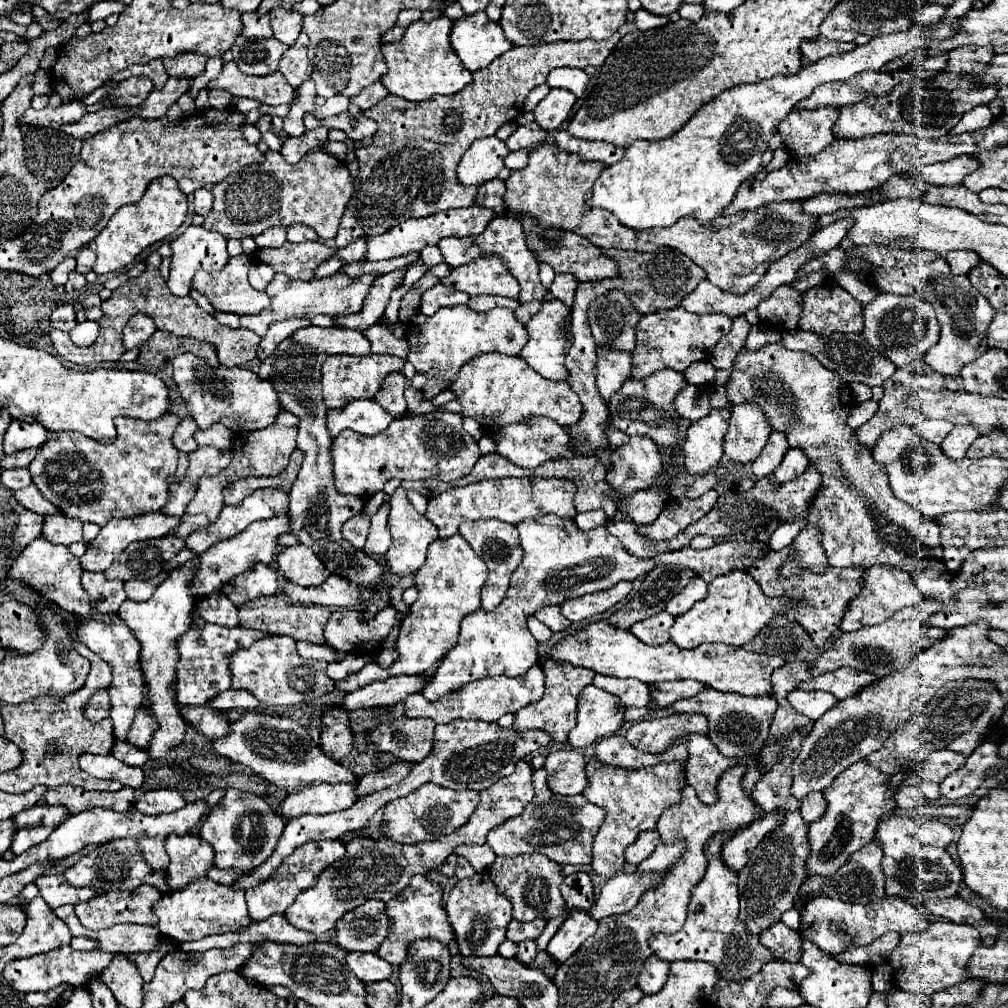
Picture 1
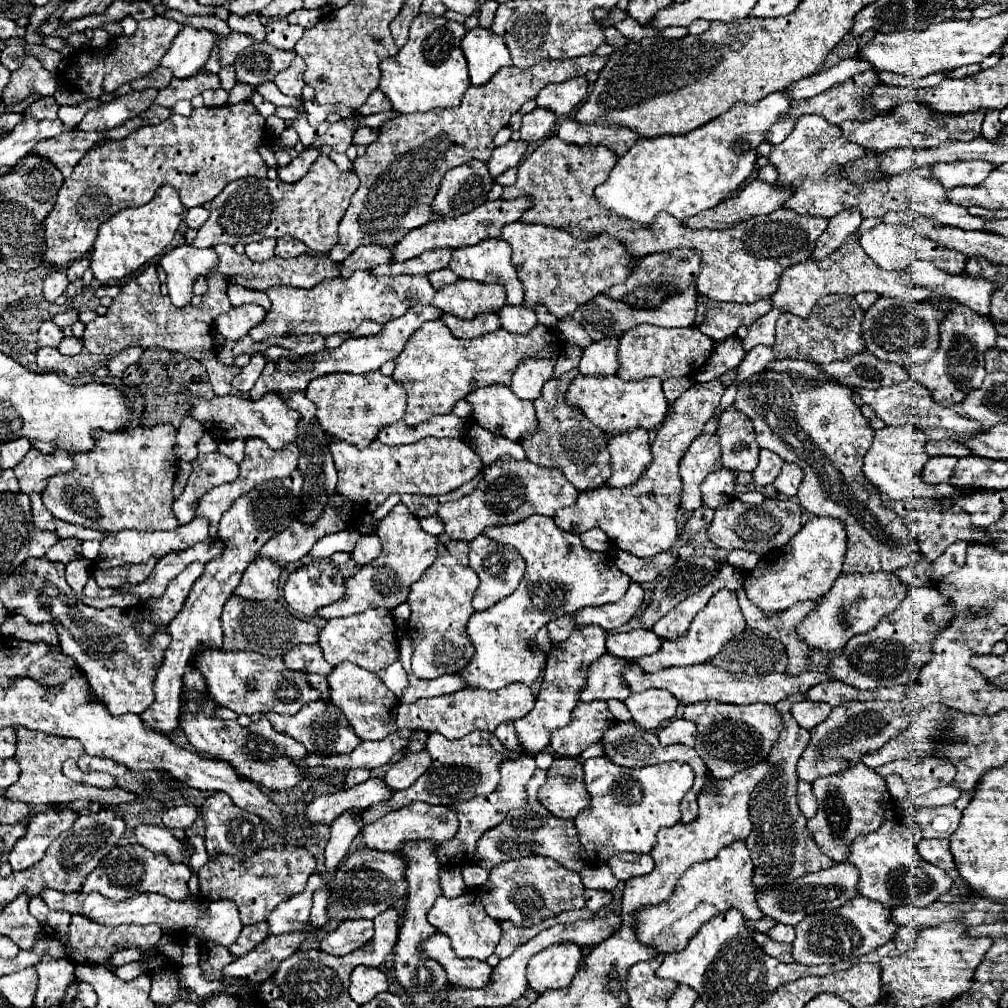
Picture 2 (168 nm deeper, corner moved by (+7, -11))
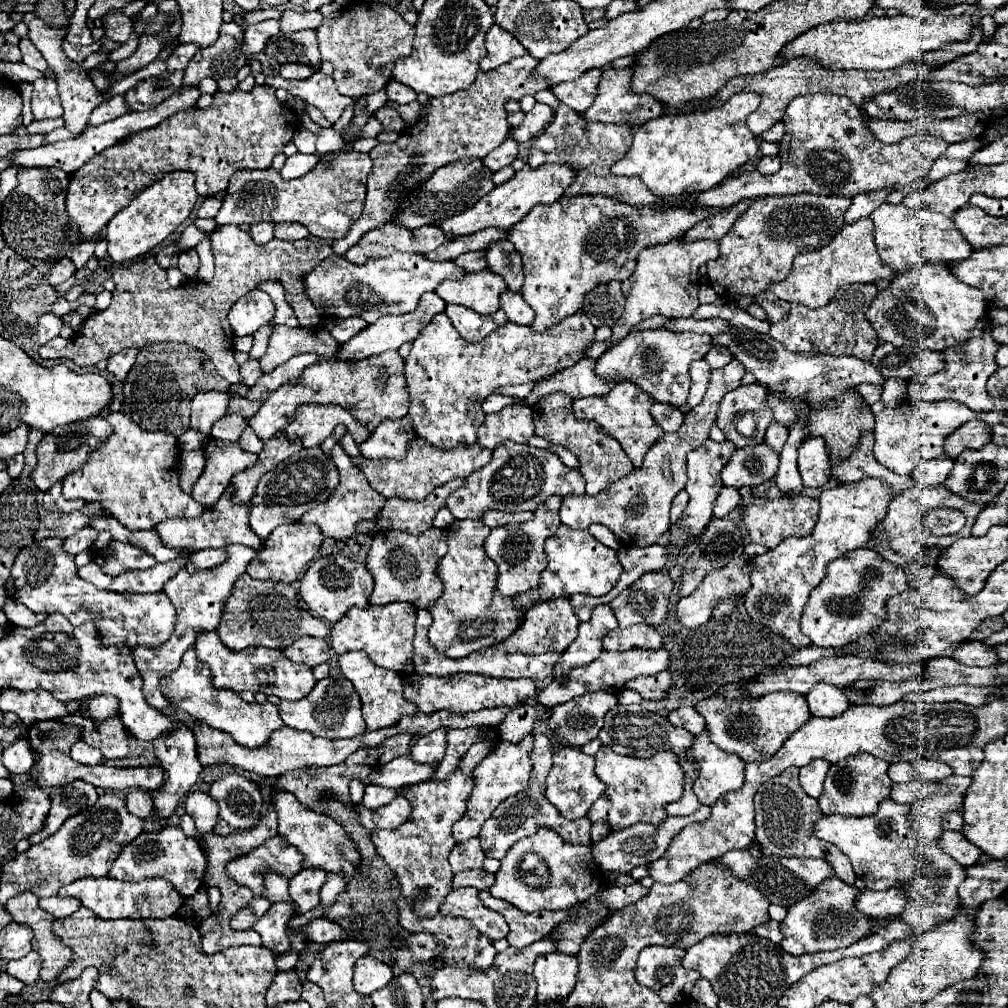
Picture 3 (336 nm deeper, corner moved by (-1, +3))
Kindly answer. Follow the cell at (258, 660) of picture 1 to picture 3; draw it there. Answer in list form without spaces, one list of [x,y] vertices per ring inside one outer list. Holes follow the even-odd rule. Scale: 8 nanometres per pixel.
[[[207,632],[207,636],[199,636],[195,642],[195,654],[199,660],[203,660],[211,674],[213,674],[213,684],[217,688],[229,688],[235,692],[263,692],[267,696],[277,696],[283,700],[297,700],[305,698],[313,686],[315,686],[315,676],[313,670],[305,664],[295,664],[283,656],[281,650],[271,650],[271,648],[245,648],[243,652],[235,652],[221,644],[219,636],[215,632]]]

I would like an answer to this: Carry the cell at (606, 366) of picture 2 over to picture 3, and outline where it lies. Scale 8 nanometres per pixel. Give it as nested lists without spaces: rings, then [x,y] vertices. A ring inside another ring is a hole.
[[[671,240],[667,244],[657,244],[655,248],[647,248],[637,256],[637,268],[635,272],[623,280],[623,294],[627,298],[627,306],[623,316],[617,320],[617,324],[611,328],[613,334],[607,340],[609,346],[615,346],[619,340],[623,340],[635,324],[647,320],[649,316],[663,314],[669,318],[687,318],[691,312],[699,306],[697,290],[699,290],[699,278],[697,270],[701,264],[715,260],[719,256],[719,244],[711,240],[697,240],[697,242],[683,242]]]

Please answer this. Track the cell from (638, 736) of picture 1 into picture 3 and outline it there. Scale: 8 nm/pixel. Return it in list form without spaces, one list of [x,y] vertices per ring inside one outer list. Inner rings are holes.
[[[681,706],[681,708],[673,710],[673,712],[667,716],[667,720],[669,720],[673,726],[685,728],[685,730],[689,730],[689,732],[695,734],[695,736],[705,730],[705,720],[703,720],[703,716],[701,716],[695,708],[691,708],[691,706]]]

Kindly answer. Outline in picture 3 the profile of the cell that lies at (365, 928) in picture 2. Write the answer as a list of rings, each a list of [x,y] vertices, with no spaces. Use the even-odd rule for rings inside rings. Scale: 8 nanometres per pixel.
[[[327,918],[313,920],[307,928],[303,928],[303,932],[305,932],[307,940],[319,942],[319,944],[327,944],[327,942],[333,942],[333,940],[343,940],[349,934],[343,926],[339,926],[337,922],[327,920]]]

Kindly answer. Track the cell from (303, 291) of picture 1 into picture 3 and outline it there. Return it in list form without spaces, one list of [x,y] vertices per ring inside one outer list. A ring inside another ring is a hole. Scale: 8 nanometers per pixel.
[[[393,252],[387,258],[371,258],[365,264],[353,264],[345,256],[329,256],[313,272],[303,276],[305,296],[317,306],[323,318],[361,316],[367,324],[385,314],[407,314],[415,310],[425,292],[433,292],[443,280],[461,280],[463,270],[451,262],[433,262],[421,254]]]

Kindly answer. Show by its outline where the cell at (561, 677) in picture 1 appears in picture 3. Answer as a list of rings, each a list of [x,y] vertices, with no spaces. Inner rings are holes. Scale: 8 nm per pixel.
[[[595,606],[591,620],[579,624],[577,638],[571,642],[571,646],[561,654],[561,660],[553,668],[555,680],[559,684],[565,684],[565,674],[569,674],[571,668],[577,668],[581,664],[589,664],[599,656],[603,650],[603,638],[617,626],[615,614],[609,606]]]

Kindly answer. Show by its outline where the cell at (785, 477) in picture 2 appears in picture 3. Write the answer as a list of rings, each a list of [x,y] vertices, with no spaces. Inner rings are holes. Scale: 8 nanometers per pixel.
[[[809,438],[801,444],[797,466],[799,466],[799,474],[805,488],[807,486],[821,488],[829,484],[829,478],[831,478],[829,460],[827,460],[827,450],[821,438]]]

